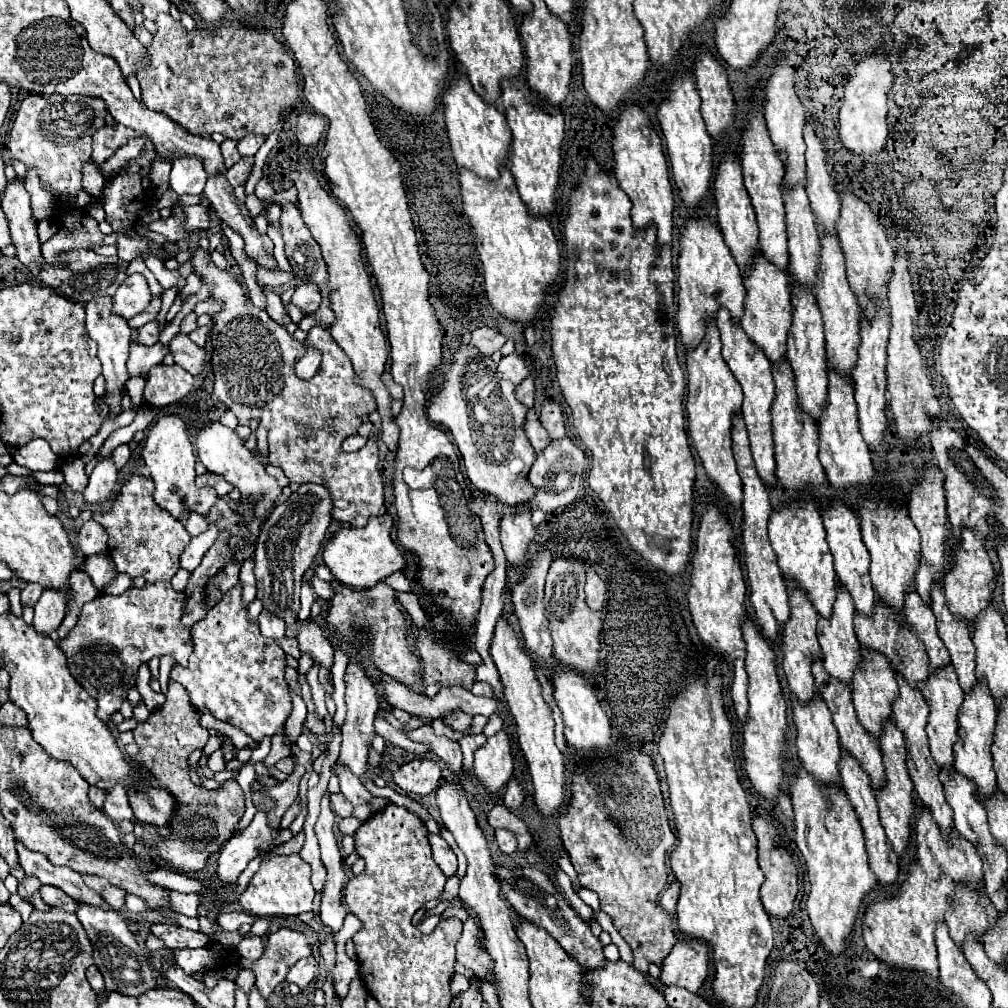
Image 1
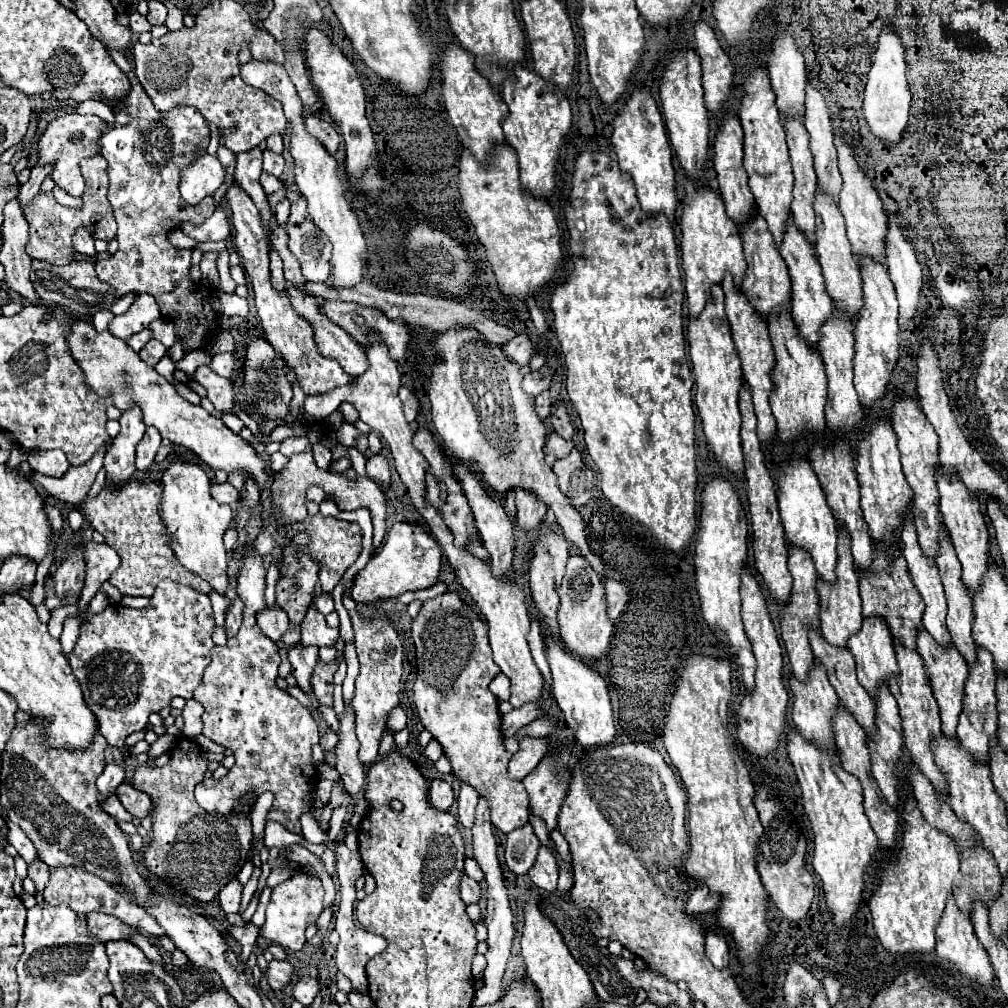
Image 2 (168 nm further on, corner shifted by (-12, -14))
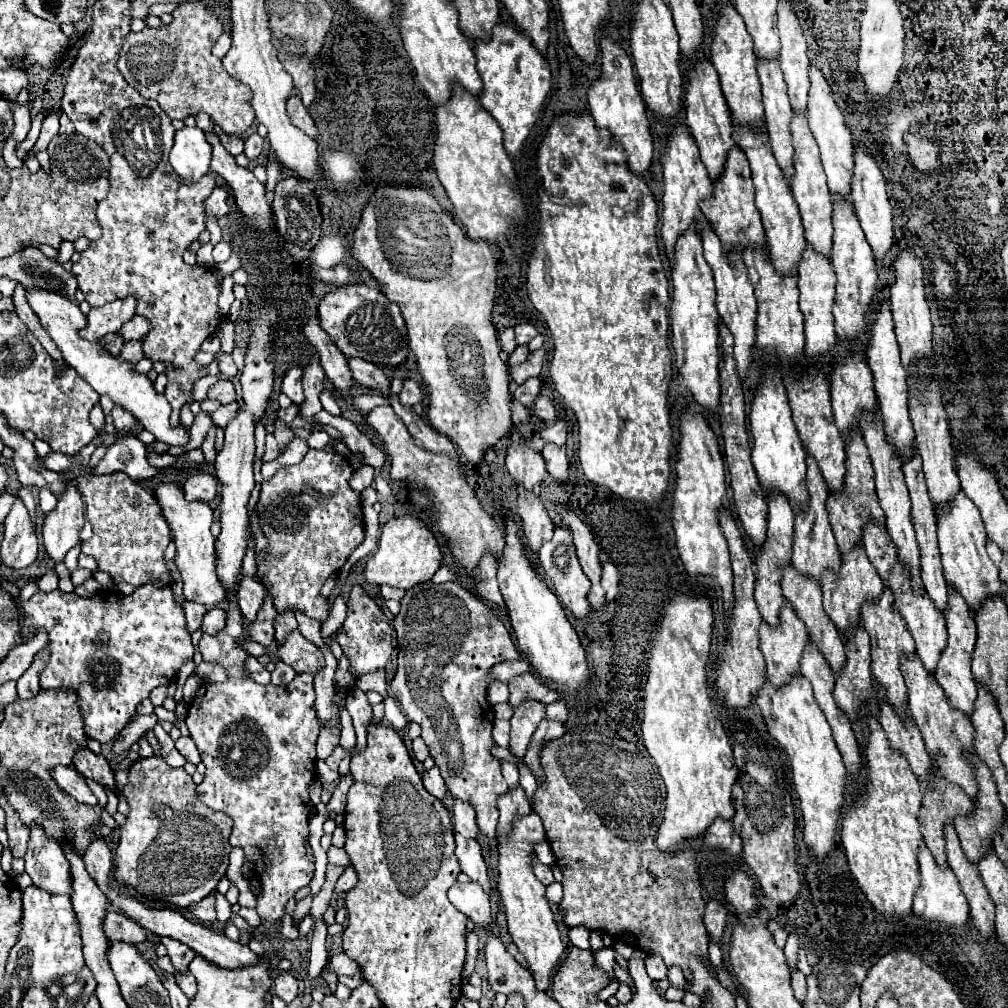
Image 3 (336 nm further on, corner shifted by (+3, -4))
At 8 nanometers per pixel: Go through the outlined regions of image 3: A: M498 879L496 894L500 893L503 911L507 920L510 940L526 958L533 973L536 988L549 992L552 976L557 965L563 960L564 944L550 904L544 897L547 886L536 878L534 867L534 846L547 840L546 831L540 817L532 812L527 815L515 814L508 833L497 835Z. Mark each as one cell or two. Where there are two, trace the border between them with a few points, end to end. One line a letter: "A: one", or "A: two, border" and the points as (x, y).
A: one

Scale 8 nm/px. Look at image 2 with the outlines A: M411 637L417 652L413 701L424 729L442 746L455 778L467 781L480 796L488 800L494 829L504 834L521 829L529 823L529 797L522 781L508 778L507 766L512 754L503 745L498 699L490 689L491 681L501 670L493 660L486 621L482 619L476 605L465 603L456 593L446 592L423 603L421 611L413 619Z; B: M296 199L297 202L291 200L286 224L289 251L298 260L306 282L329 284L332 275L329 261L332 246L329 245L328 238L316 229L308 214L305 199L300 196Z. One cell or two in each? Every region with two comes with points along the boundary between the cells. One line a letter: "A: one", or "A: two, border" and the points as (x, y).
A: one
B: one

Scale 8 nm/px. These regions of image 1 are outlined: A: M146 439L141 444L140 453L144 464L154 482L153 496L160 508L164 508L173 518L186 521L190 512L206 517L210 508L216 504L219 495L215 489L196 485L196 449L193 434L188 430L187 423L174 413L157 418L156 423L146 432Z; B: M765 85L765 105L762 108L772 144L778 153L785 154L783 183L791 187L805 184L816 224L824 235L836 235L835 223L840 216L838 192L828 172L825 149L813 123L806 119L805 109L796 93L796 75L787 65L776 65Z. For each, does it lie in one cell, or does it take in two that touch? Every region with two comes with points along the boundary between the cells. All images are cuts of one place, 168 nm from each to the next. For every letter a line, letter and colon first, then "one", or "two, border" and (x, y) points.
A: one
B: two, border (807, 120), (802, 129), (802, 138), (805, 144), (804, 182)

